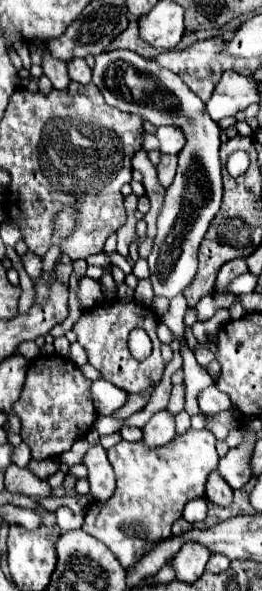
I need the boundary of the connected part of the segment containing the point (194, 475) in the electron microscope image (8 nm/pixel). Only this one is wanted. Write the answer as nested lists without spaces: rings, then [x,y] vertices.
[[[189,429],[159,449],[147,447],[143,441],[121,441],[107,455],[117,475],[117,489],[109,501],[91,505],[83,531],[105,543],[119,563],[129,569],[153,545],[171,537],[171,525],[183,515],[185,503],[205,493],[207,475],[217,469],[219,455],[215,451],[215,437],[207,429]]]

